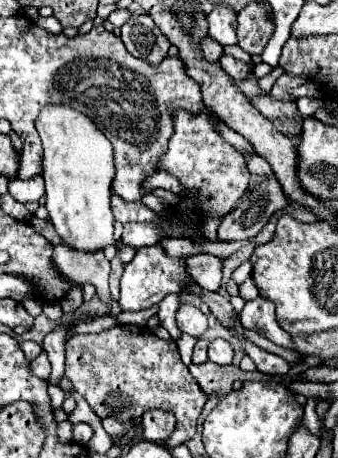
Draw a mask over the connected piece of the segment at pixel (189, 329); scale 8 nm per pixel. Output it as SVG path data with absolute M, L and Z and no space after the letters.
M181 305L179 311L177 311L177 325L183 333L199 339L207 329L207 317L197 307Z

